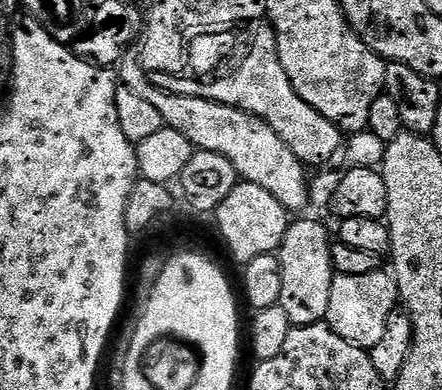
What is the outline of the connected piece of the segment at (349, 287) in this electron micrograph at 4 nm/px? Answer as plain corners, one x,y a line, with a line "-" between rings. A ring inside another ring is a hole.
379,270
372,274
335,275
332,282
332,298
328,301
328,314
325,323
357,348
369,350
380,342
388,318
399,307
398,283
389,271

